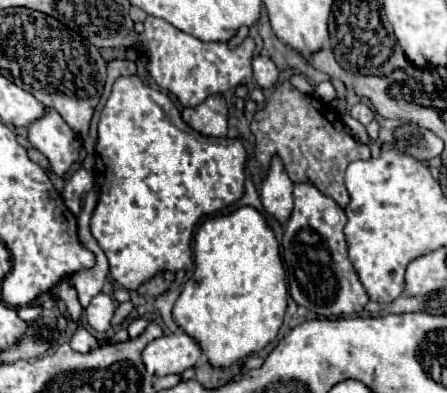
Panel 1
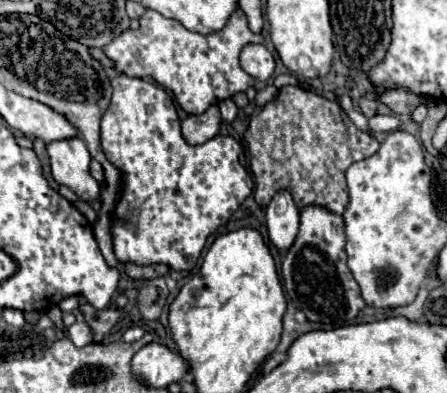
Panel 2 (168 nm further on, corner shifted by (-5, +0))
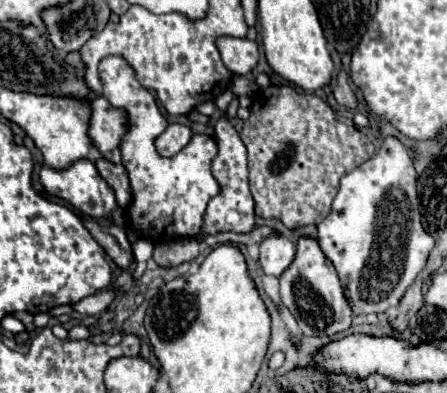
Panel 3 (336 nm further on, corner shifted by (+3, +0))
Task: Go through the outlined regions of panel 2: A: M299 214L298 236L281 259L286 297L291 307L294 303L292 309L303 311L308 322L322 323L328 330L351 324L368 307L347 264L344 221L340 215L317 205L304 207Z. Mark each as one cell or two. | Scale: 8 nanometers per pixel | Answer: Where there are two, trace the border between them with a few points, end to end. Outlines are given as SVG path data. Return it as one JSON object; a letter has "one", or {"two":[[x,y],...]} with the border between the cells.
{"A":"one"}

